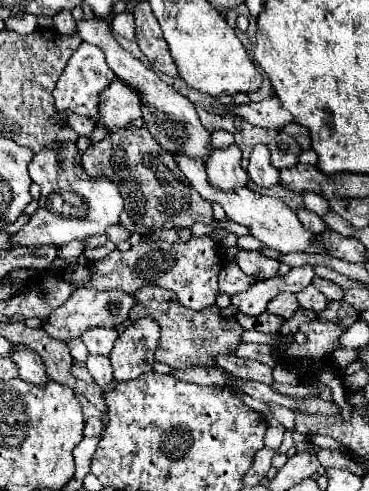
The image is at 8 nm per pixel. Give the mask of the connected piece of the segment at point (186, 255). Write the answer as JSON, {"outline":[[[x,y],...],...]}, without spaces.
{"outline":[[[191,236],[187,242],[177,240],[169,244],[167,240],[145,240],[135,246],[131,246],[127,252],[115,250],[101,262],[93,264],[93,278],[87,286],[95,290],[115,290],[121,288],[125,292],[135,292],[141,286],[155,284],[167,290],[173,290],[181,304],[185,304],[191,310],[203,310],[205,306],[215,304],[215,292],[217,288],[217,276],[225,262],[221,262],[221,248],[219,244],[209,236]]]}

